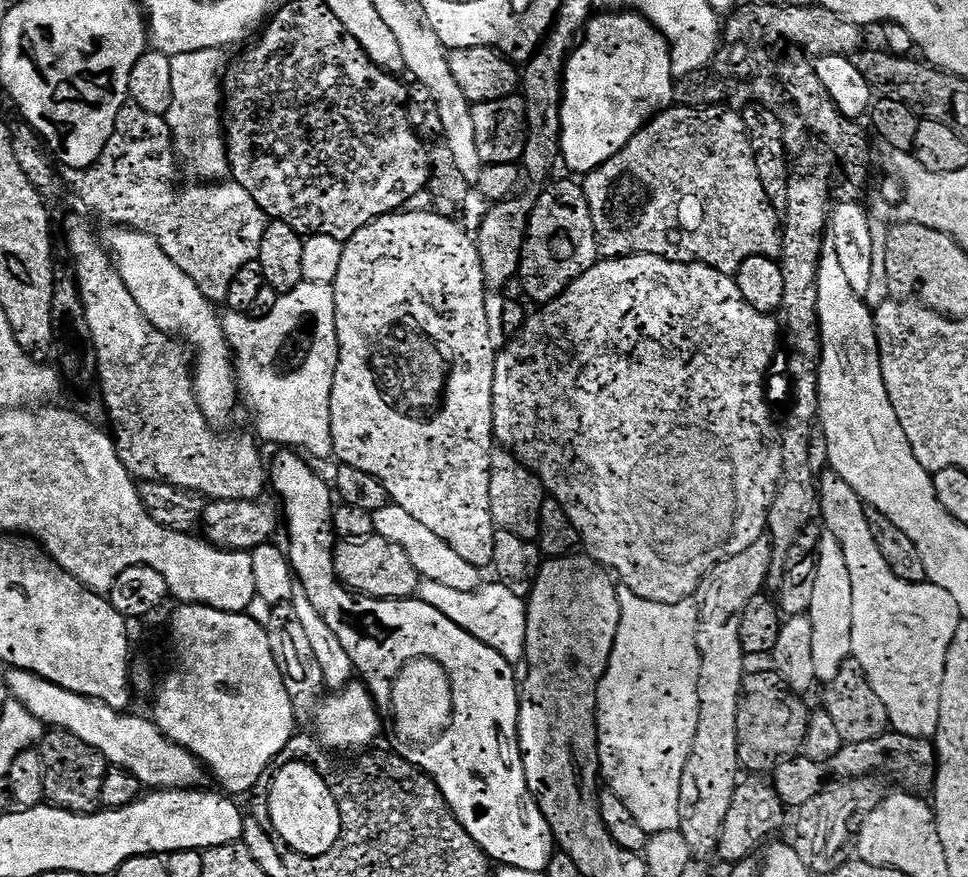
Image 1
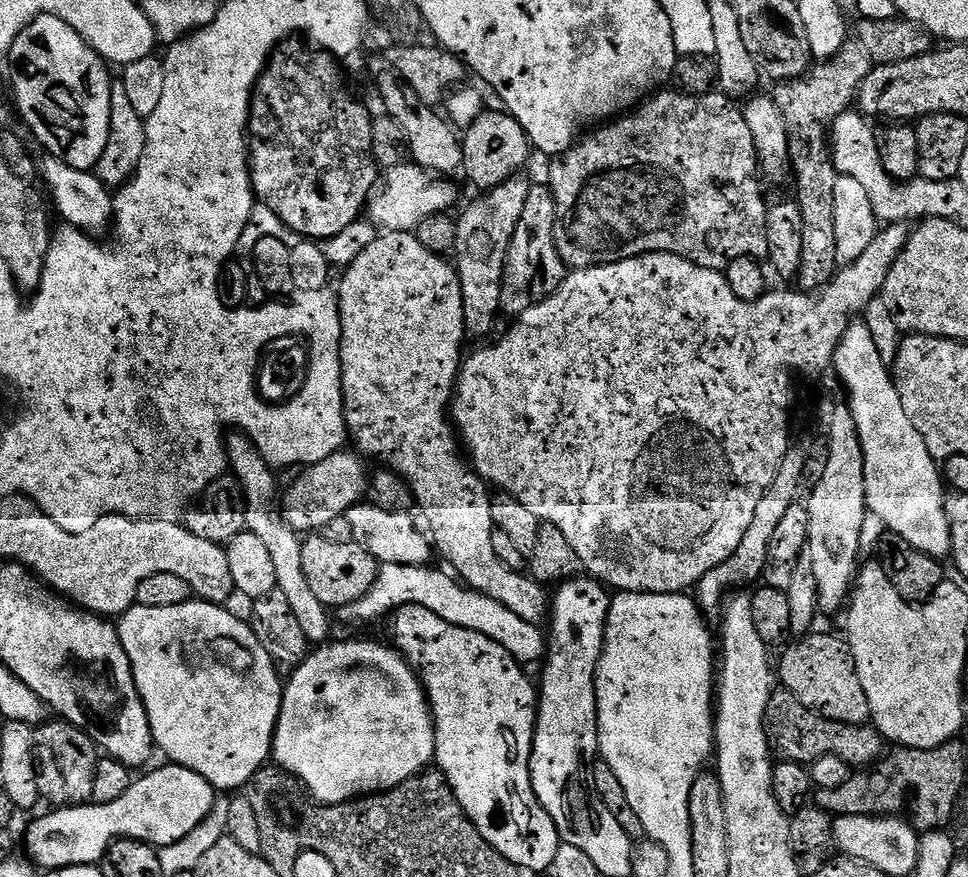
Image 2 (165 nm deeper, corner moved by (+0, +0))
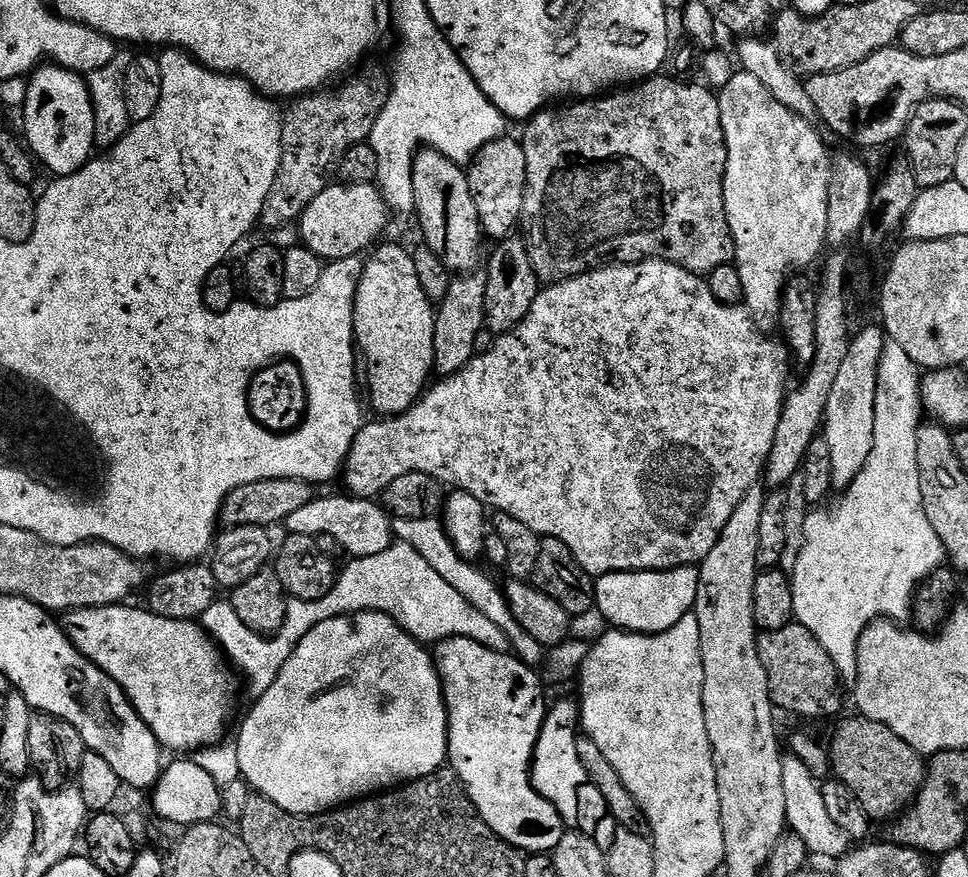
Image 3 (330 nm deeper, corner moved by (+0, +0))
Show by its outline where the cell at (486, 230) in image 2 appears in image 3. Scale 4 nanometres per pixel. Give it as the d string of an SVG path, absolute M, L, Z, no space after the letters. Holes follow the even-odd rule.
M483 271L461 275L453 279L446 298L439 301L436 313L436 346L434 368L441 377L462 371L477 355L478 334L486 327L486 286L488 277Z

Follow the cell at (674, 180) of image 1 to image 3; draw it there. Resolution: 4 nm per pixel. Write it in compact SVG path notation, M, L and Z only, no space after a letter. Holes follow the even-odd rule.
M649 78L635 86L625 87L623 90L613 91L611 94L601 95L599 98L584 98L579 102L572 102L569 108L564 106L549 106L536 113L531 120L527 121L528 128L522 135L522 143L526 150L526 190L524 191L524 210L522 213L522 236L528 246L528 253L532 259L532 265L536 267L536 275L540 277L545 285L555 284L561 280L567 280L570 276L581 276L584 272L593 272L595 268L602 268L609 264L639 264L641 260L665 260L671 264L682 266L686 270L697 274L707 274L718 270L718 266L726 266L736 259L736 243L730 230L730 222L726 212L726 202L724 201L724 175L726 174L726 164L728 162L728 146L722 128L722 110L717 93L711 87L700 82L685 82L675 78L660 80L661 78Z

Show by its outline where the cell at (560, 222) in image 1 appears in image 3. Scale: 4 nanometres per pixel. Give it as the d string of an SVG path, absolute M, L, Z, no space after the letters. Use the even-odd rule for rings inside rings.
M513 234L508 239L499 241L495 247L492 257L489 260L487 257L486 260L488 285L486 286L486 318L484 323L491 332L503 334L513 332L524 321L526 314L530 314L530 306L534 306L534 298L542 291L542 281L536 275L536 267L532 265L527 243L519 235Z

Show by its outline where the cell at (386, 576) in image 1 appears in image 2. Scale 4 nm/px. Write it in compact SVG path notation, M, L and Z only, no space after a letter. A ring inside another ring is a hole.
M312 534L304 540L302 546L302 570L306 570L306 582L310 582L310 590L318 597L318 602L322 602L329 610L339 610L358 602L374 586L378 578L382 565L380 561L374 559L361 544L347 544L338 546L335 542L326 542L319 534Z

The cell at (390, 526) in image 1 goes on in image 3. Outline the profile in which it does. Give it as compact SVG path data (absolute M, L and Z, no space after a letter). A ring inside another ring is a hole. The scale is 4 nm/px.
M351 494L344 496L324 496L313 498L301 506L295 514L290 514L286 522L286 528L293 536L311 536L313 538L322 534L330 534L338 538L341 549L349 557L369 556L370 554L382 554L394 543L392 530L393 517L375 499L361 500Z

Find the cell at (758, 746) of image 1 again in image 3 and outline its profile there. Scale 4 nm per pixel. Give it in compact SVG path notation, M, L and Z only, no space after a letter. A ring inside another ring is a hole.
M859 714L843 720L833 730L830 743L835 779L854 790L854 798L862 802L869 821L895 821L924 787L925 757L916 752L914 746L902 742L894 730L882 726L882 722L867 720Z

